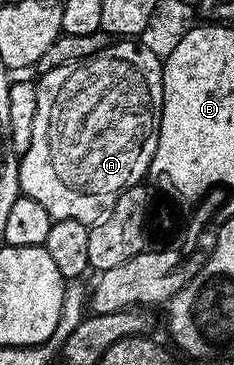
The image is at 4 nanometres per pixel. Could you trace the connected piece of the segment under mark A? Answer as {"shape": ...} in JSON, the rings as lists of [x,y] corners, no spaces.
{"shape":[[[115,41],[95,55],[52,68],[37,79],[36,120],[32,120],[32,140],[20,155],[18,189],[36,204],[44,204],[51,219],[80,220],[91,227],[106,217],[123,190],[139,185],[150,173],[162,119],[163,59],[138,42]]]}

